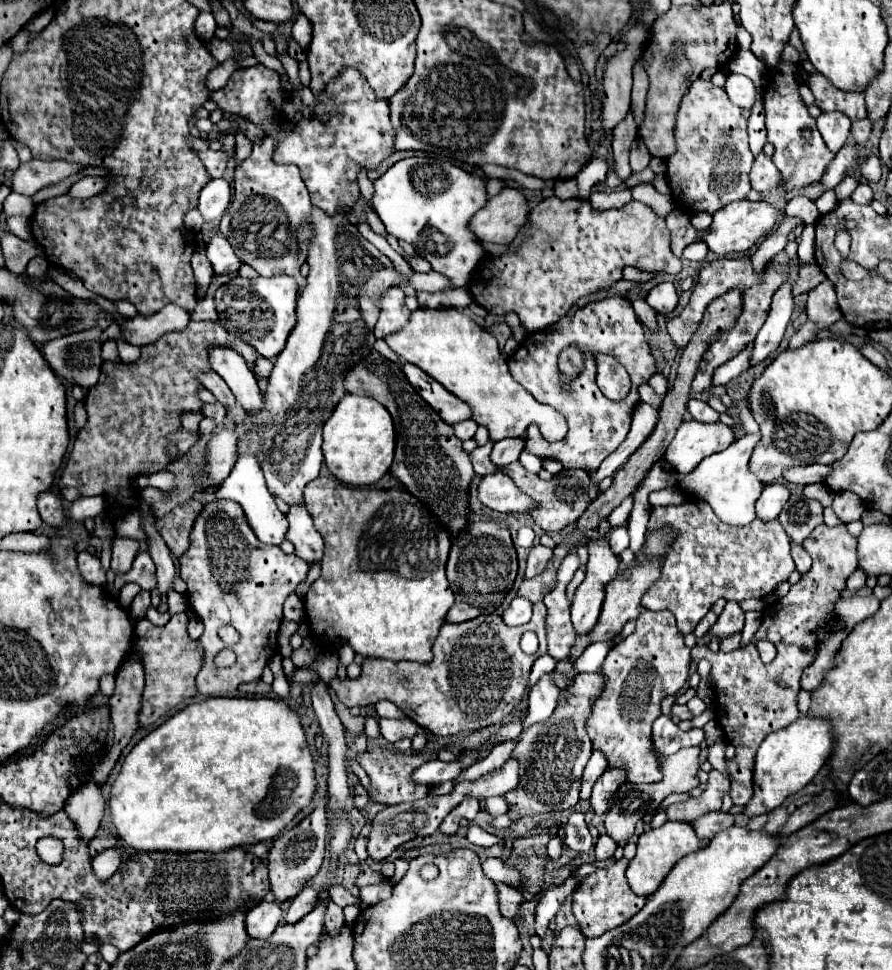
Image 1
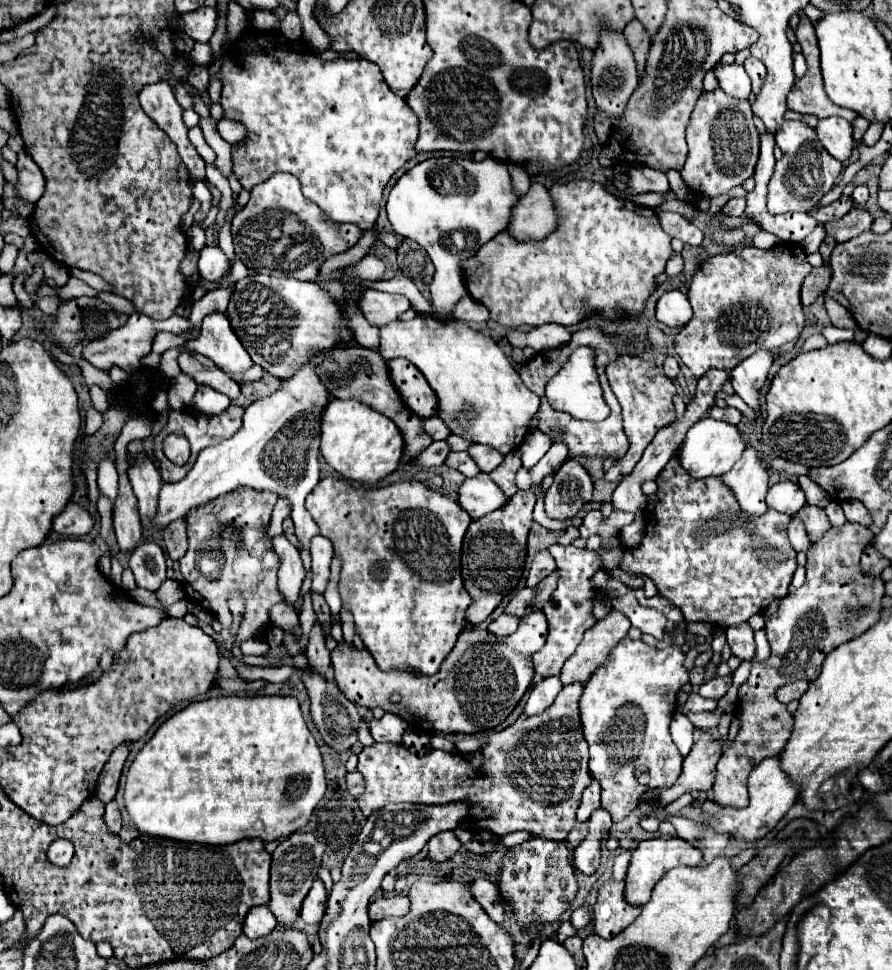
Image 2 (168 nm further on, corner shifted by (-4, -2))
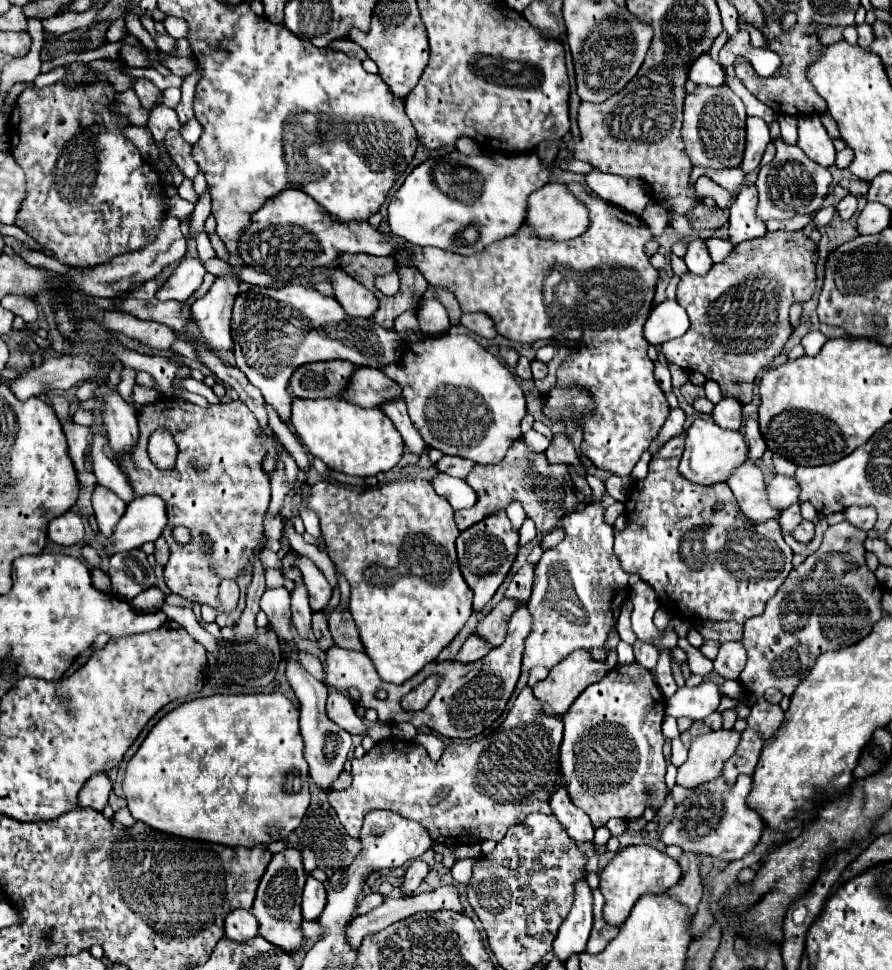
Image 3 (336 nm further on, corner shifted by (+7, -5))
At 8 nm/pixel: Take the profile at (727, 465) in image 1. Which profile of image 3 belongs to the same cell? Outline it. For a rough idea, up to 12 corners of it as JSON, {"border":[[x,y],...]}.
{"border":[[746,460],[728,478],[744,516],[780,516],[768,504],[764,474]]}

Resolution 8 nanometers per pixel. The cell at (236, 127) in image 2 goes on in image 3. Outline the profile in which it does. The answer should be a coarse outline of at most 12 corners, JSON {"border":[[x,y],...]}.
{"border":[[196,118],[182,124],[180,134],[186,142],[196,144],[202,126]]}

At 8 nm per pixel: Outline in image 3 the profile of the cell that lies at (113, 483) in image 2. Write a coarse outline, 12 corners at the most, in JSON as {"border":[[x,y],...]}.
{"border":[[92,436],[92,464],[98,484],[124,502],[134,498],[126,474],[104,454],[108,440]]}

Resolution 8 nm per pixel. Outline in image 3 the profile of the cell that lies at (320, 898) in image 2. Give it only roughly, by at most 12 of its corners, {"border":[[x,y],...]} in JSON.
{"border":[[308,876],[302,894],[304,920],[318,920],[326,904],[324,884]]}

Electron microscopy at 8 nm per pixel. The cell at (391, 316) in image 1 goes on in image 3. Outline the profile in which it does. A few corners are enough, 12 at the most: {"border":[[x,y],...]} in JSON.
{"border":[[342,268],[330,270],[334,298],[350,316],[372,318],[378,302]]}

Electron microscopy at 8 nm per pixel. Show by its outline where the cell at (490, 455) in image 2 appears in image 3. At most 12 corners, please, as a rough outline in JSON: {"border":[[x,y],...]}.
{"border":[[442,456],[438,472],[466,478],[474,462],[460,456]]}

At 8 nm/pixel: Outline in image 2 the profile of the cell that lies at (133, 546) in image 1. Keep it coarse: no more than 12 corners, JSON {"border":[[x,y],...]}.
{"border":[[117,459],[113,529],[121,553],[143,539],[127,459]]}

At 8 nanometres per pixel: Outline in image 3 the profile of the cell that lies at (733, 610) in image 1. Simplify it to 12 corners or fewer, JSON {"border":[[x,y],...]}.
{"border":[[724,642],[714,670],[738,680],[746,664],[742,642]]}

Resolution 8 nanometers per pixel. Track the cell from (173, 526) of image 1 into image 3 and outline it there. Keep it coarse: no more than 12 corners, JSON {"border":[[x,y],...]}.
{"border":[[162,536],[156,540],[154,558],[158,564],[168,562],[170,550]]}

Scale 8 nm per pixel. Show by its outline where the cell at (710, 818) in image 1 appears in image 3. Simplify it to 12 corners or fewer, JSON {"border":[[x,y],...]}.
{"border":[[684,852],[682,878],[670,898],[688,908],[690,918],[702,900],[698,874],[702,854]]}

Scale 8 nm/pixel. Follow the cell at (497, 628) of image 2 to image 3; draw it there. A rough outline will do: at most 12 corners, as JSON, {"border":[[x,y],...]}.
{"border":[[470,636],[454,658],[460,664],[488,654],[488,642]]}

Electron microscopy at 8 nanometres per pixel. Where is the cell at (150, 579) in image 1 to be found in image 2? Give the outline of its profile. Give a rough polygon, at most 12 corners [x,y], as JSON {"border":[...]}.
{"border":[[143,543],[129,557],[139,587],[165,581],[163,549]]}

